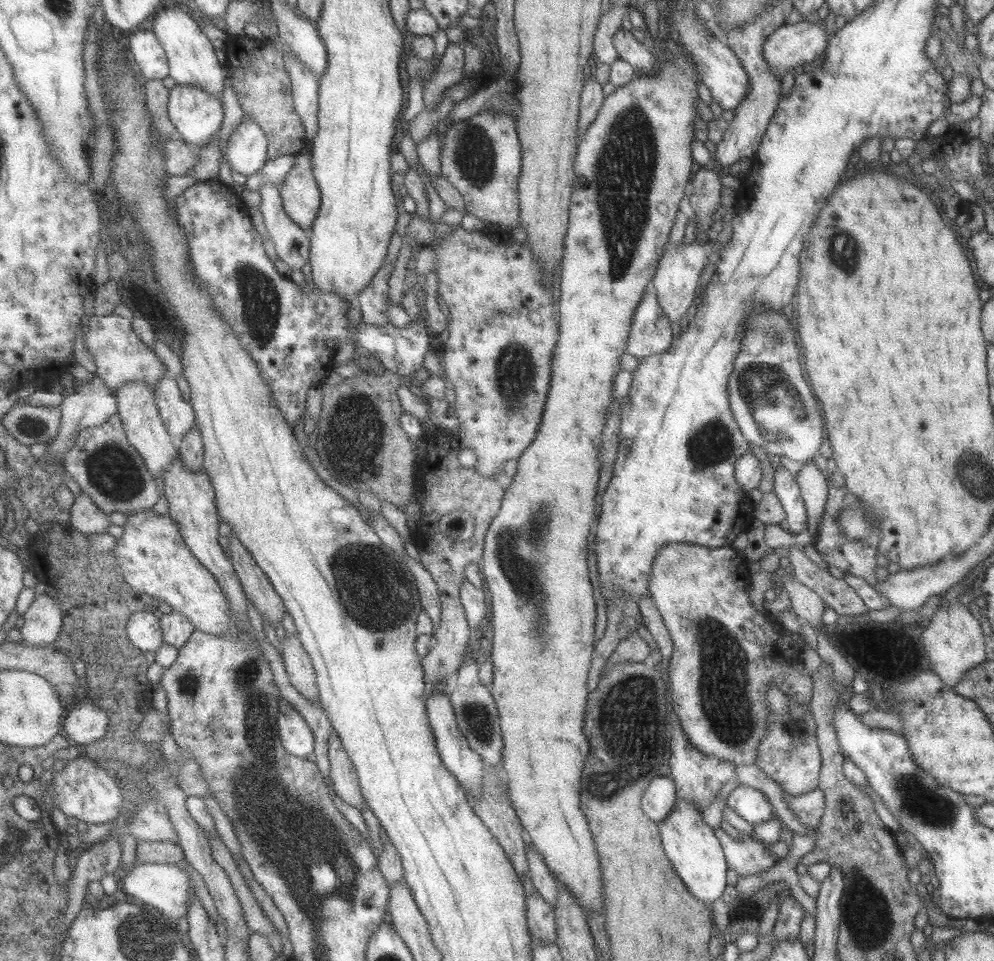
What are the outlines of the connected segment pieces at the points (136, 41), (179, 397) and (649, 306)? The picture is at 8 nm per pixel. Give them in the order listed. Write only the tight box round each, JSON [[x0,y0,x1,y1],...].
[[127,29,170,80],[155,374,196,443],[627,292,676,358]]

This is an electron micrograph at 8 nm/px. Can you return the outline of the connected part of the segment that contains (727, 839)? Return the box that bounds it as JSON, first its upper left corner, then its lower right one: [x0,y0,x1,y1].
[712,827,777,879]

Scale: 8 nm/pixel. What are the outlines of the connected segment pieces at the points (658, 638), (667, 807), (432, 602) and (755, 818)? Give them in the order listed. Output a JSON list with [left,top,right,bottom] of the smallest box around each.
[[638,596,672,659],[641,772,676,822],[405,557,442,631],[726,784,772,825]]

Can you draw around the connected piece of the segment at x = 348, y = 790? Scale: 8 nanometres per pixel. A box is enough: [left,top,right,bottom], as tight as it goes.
[328,728,368,809]

